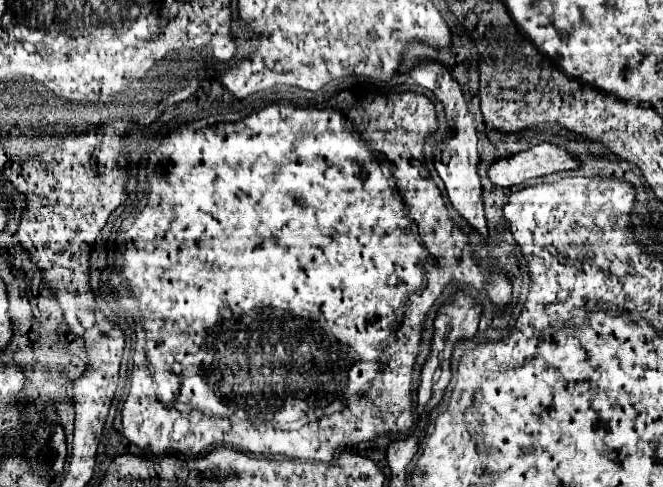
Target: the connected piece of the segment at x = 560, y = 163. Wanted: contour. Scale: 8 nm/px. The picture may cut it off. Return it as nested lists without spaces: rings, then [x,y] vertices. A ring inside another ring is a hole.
[[[543,142],[525,152],[507,156],[495,162],[489,170],[489,180],[497,186],[517,186],[537,176],[547,176],[559,170],[575,170],[577,162],[555,144]]]

